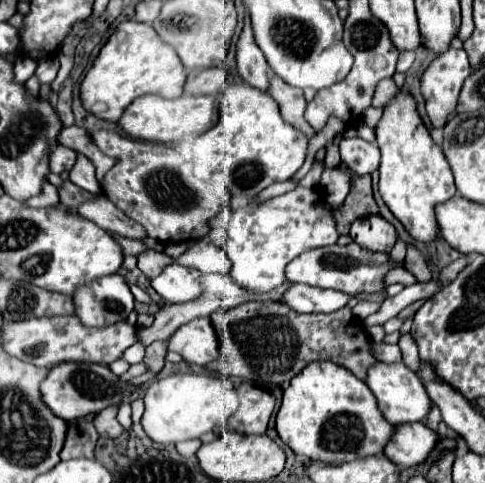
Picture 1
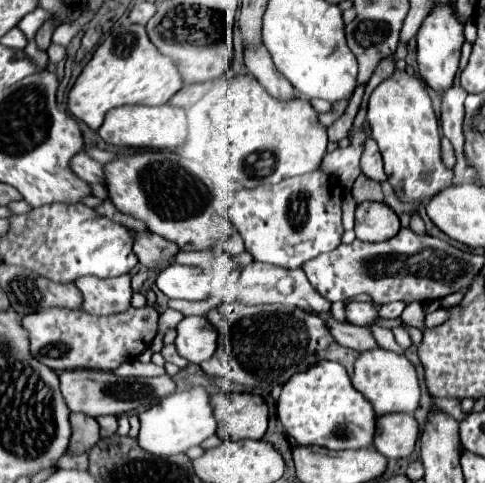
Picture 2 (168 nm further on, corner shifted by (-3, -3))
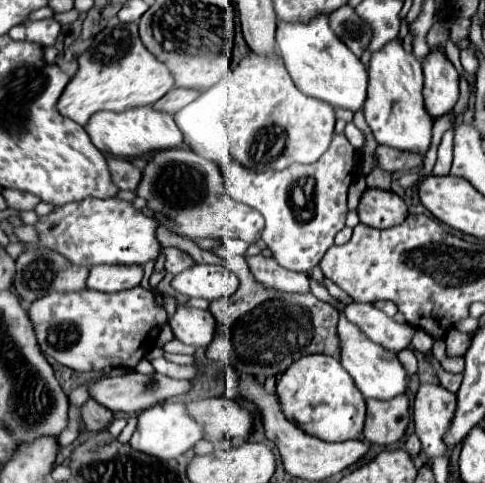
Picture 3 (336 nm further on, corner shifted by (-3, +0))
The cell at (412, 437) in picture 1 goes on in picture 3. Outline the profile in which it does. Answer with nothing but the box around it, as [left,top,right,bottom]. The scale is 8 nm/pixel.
[363,395,411,445]

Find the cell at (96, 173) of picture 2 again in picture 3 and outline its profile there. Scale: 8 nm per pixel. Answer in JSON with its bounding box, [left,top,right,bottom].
[107,157,141,191]

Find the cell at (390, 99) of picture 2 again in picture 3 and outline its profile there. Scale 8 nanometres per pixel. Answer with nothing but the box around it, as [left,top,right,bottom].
[363,39,433,157]

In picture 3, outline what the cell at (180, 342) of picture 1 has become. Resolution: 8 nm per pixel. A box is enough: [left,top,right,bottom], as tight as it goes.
[169,307,215,347]

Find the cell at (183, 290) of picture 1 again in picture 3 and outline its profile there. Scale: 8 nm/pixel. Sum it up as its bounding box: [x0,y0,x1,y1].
[171,263,237,301]

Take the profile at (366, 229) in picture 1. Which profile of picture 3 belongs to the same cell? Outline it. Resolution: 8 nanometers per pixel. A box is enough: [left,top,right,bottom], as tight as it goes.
[357,189,407,229]

